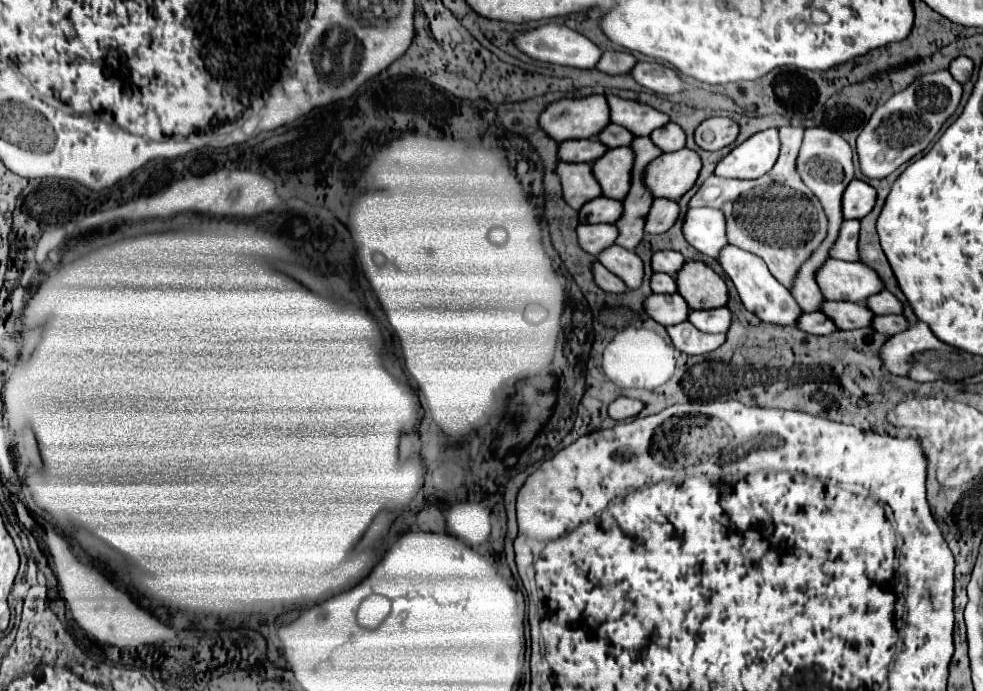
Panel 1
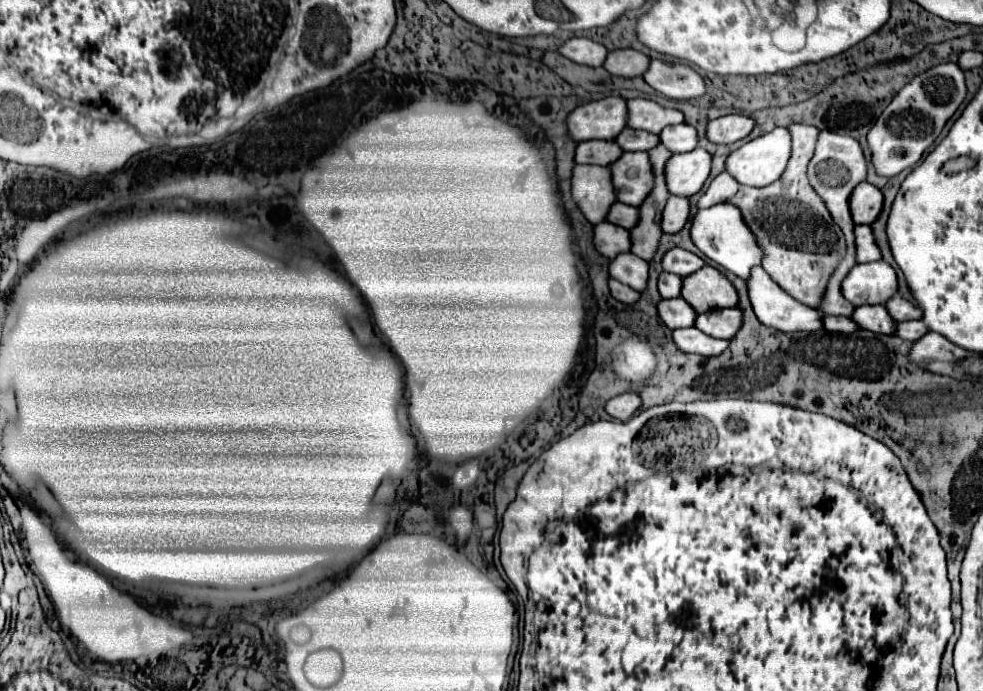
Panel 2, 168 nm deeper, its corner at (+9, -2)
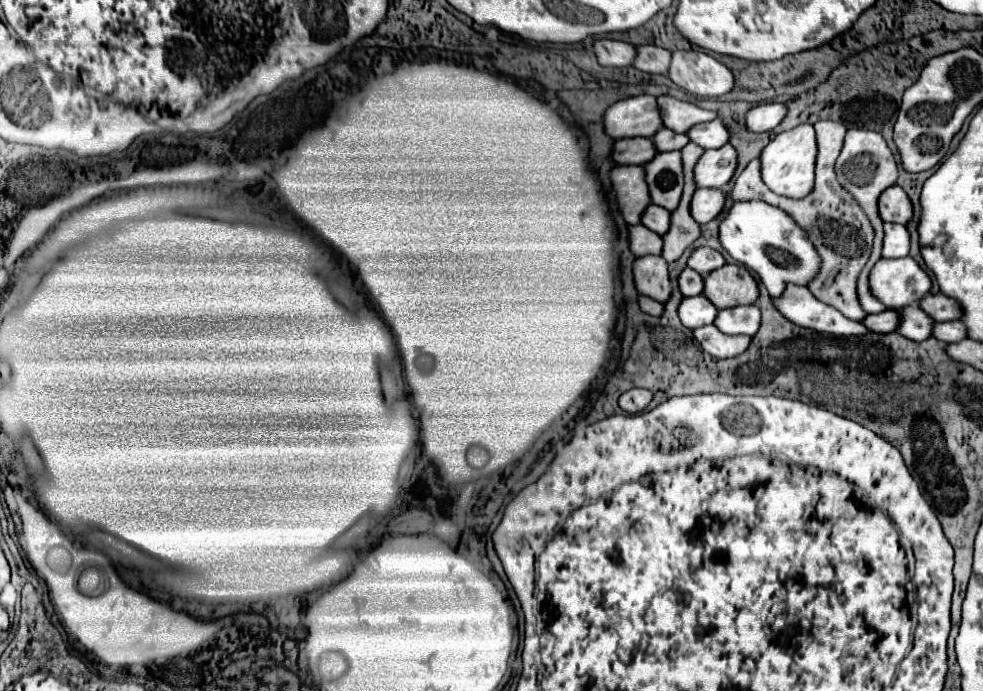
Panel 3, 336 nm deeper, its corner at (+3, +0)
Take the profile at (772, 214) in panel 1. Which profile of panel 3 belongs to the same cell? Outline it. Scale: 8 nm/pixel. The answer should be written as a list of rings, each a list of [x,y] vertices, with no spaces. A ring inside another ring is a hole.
[[[817,121],[815,125],[817,131],[817,179],[811,195],[803,199],[789,199],[775,195],[761,183],[761,175],[757,173],[757,163],[751,161],[735,179],[735,185],[729,193],[733,201],[741,199],[757,199],[765,201],[781,211],[785,211],[793,221],[807,233],[809,241],[817,249],[821,257],[819,273],[813,277],[813,281],[807,285],[809,291],[823,303],[833,305],[837,311],[841,311],[845,317],[853,321],[861,321],[867,313],[859,307],[857,301],[857,291],[855,291],[855,281],[861,271],[861,267],[867,263],[871,255],[871,243],[873,243],[873,229],[869,221],[865,219],[865,213],[857,203],[853,203],[853,197],[839,187],[835,175],[833,175],[833,163],[837,159],[837,151],[841,149],[841,137],[845,137],[847,127],[843,123],[835,121]]]

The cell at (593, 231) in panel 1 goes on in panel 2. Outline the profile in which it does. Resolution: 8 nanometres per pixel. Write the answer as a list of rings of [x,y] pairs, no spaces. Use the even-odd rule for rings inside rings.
[[[611,223],[595,225],[595,239],[597,251],[609,259],[615,259],[619,253],[631,251],[631,235],[627,229]]]

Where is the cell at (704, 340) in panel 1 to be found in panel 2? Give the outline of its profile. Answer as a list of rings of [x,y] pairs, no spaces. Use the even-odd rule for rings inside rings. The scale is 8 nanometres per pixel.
[[[697,327],[675,329],[673,331],[673,341],[677,343],[677,347],[681,351],[685,351],[685,353],[697,353],[697,355],[703,355],[703,357],[721,355],[729,347],[729,341],[709,337],[703,331],[699,331]]]

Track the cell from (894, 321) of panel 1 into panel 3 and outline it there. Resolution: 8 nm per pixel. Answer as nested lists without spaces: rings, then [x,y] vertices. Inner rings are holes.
[[[945,321],[933,325],[933,337],[945,343],[955,343],[965,339],[965,325],[959,321]]]

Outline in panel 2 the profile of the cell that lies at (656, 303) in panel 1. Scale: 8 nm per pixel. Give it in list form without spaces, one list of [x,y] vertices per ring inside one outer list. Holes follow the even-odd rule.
[[[675,297],[675,299],[663,299],[659,303],[659,317],[669,329],[681,329],[695,325],[697,311],[683,297]]]

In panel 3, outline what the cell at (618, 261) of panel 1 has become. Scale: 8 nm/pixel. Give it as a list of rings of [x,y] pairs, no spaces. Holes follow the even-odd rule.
[[[639,257],[633,263],[633,281],[639,293],[649,295],[661,303],[671,295],[667,263],[661,257]]]

